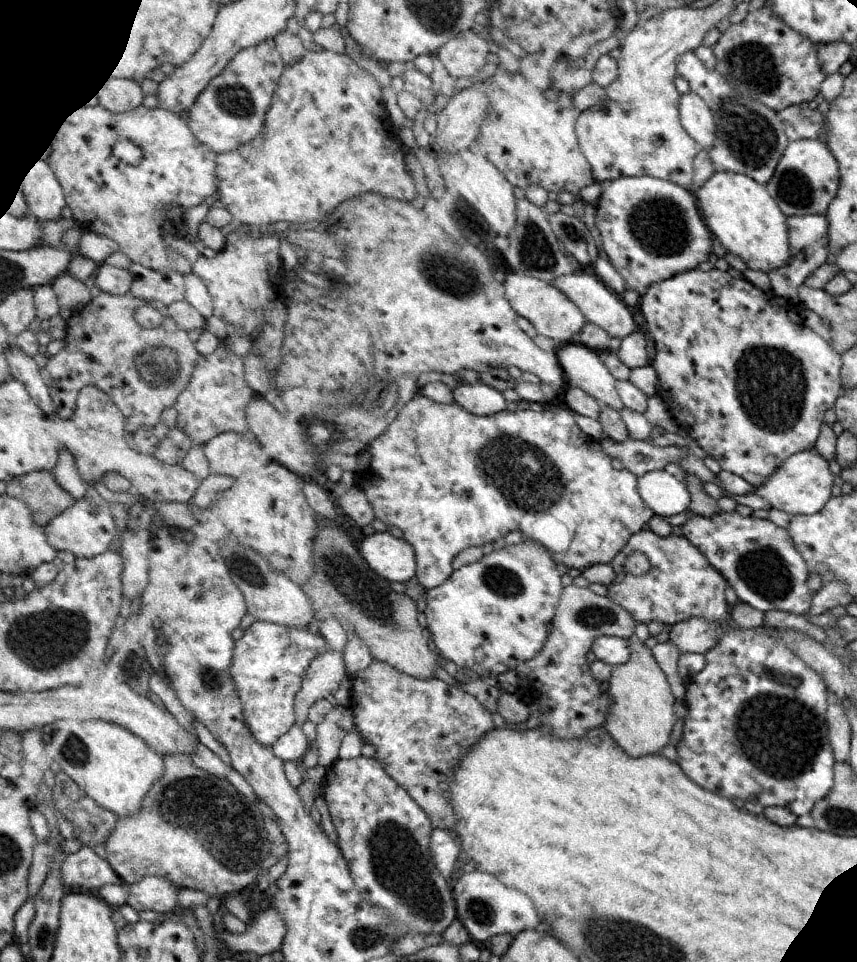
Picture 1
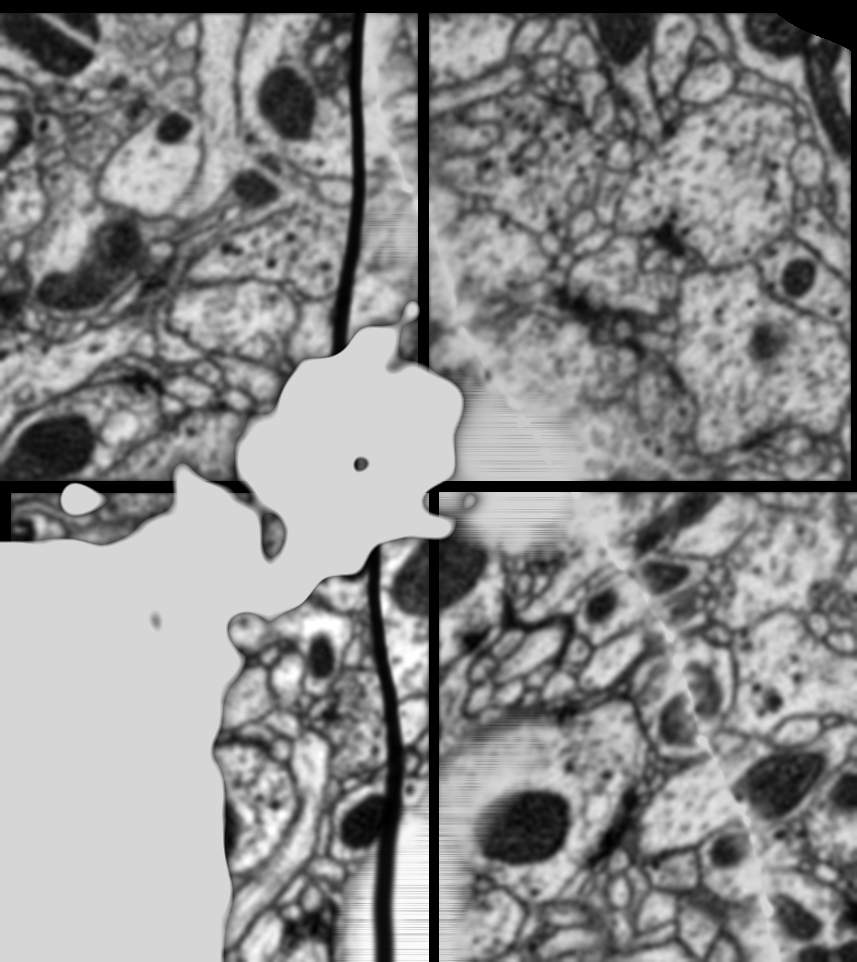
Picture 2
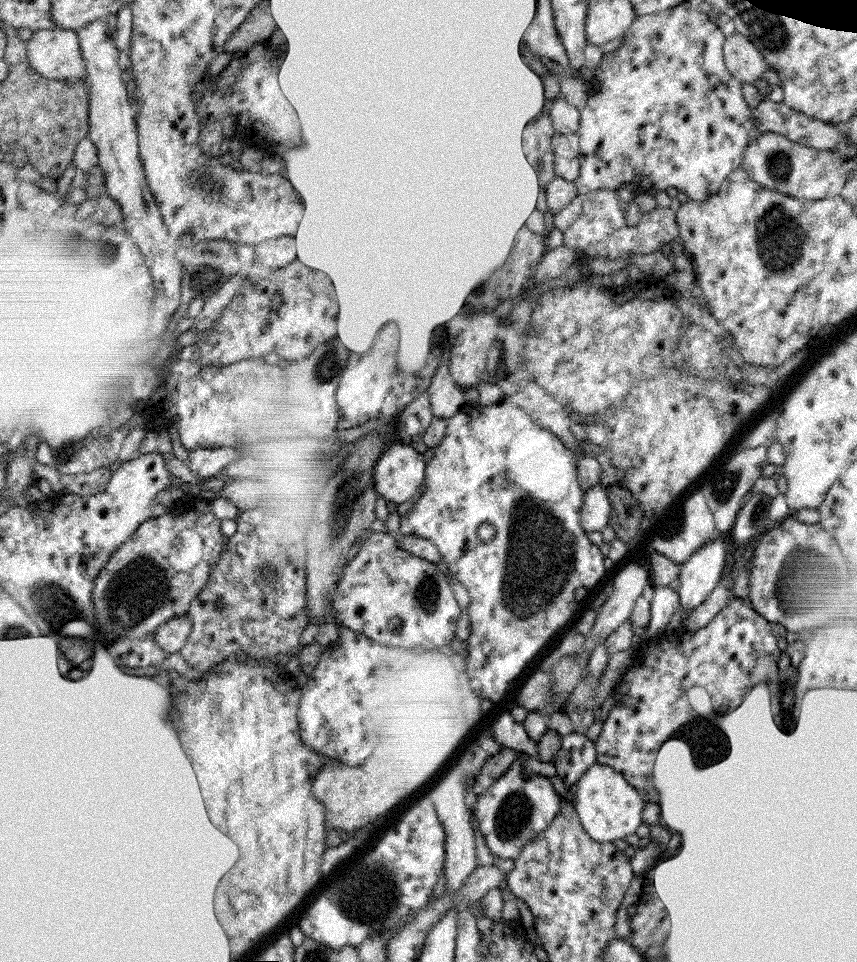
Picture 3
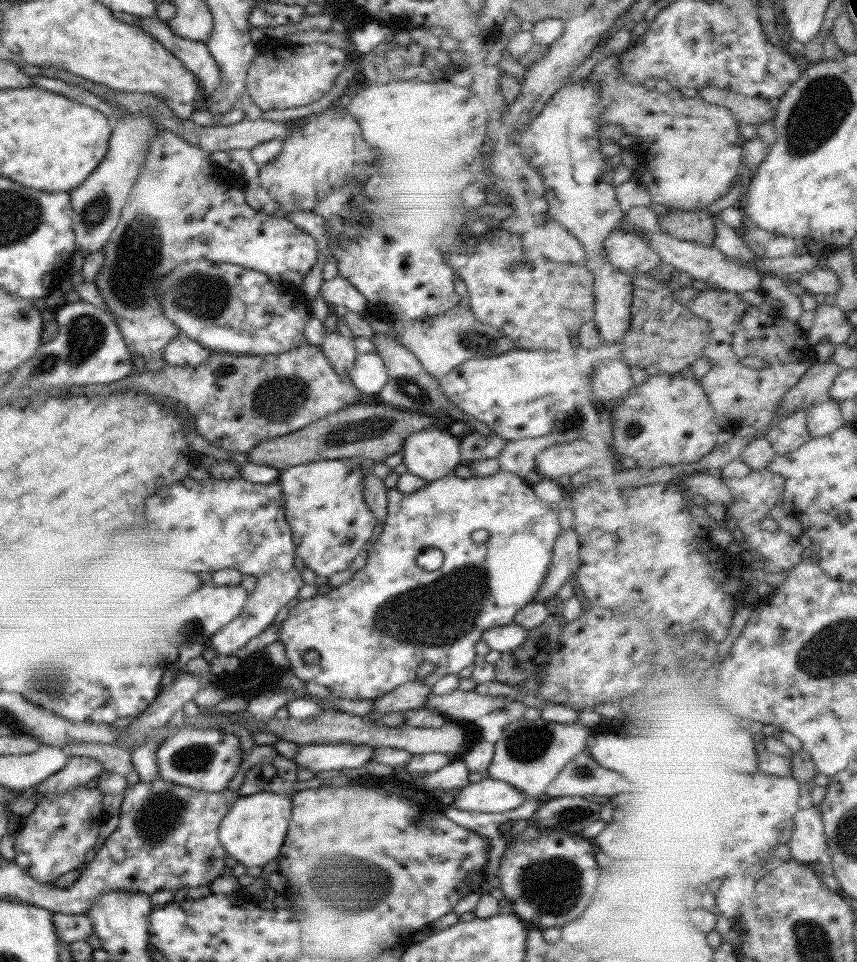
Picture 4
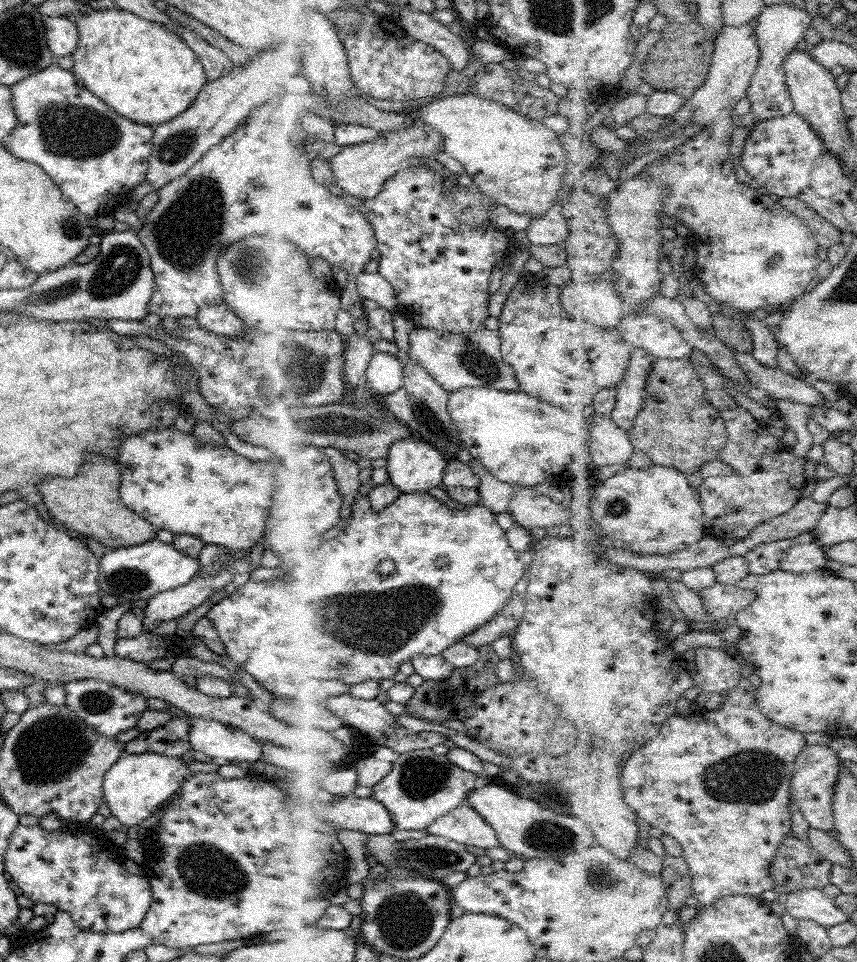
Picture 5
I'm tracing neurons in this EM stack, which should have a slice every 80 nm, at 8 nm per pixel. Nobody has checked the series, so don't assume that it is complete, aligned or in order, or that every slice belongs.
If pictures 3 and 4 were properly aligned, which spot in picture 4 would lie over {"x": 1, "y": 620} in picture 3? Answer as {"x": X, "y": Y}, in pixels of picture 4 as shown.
{"x": 101, "y": 196}

